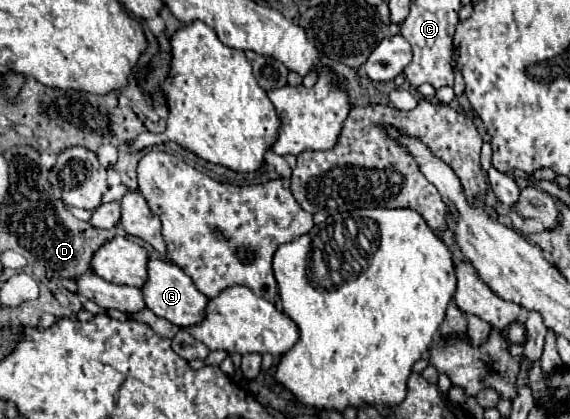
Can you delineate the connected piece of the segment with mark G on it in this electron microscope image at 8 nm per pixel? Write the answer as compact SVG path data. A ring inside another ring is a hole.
M151 258L149 260L149 280L141 292L143 292L145 304L149 310L153 310L159 318L165 318L179 328L185 328L185 326L189 328L189 326L201 324L205 320L205 314L207 314L205 308L207 308L209 298L205 294L201 294L195 288L193 280L175 264L167 264L163 260Z

